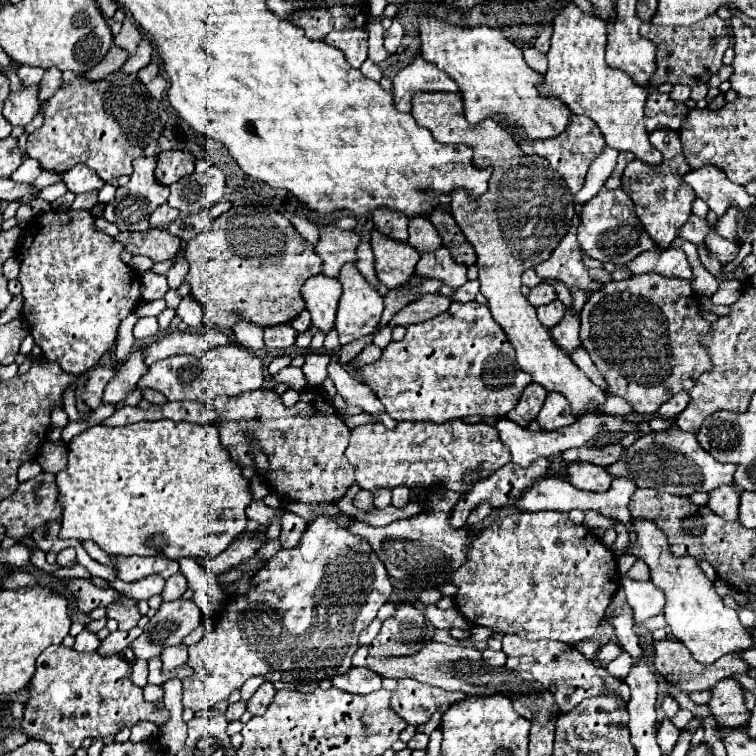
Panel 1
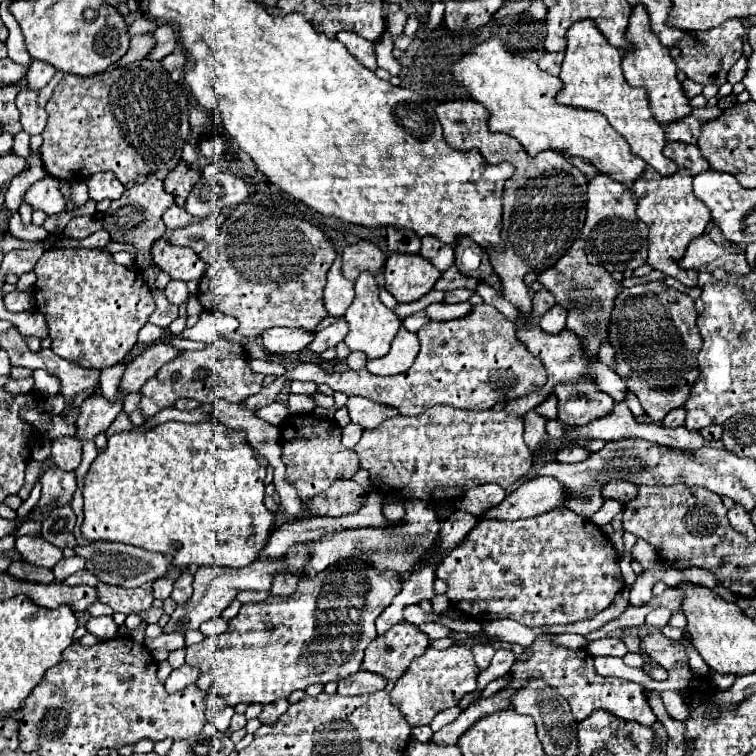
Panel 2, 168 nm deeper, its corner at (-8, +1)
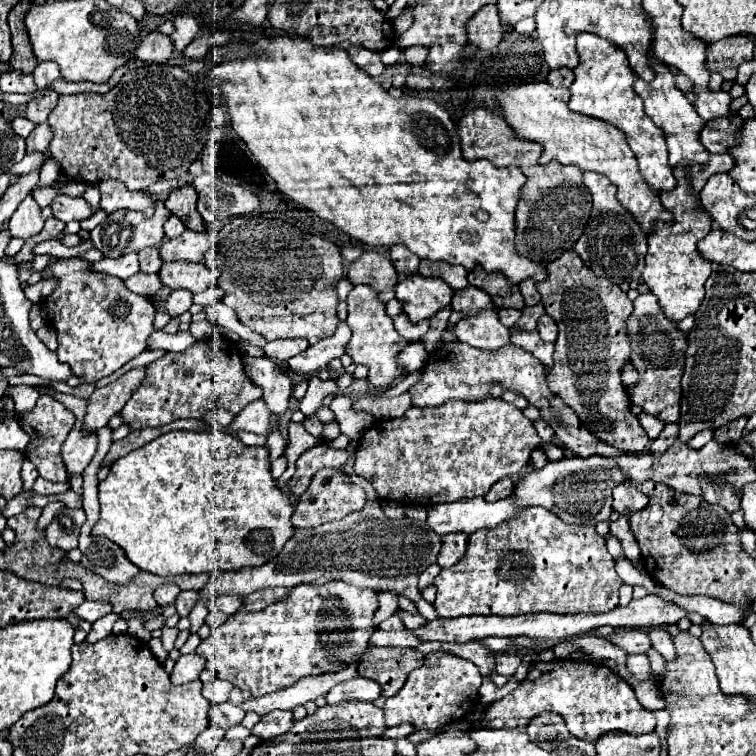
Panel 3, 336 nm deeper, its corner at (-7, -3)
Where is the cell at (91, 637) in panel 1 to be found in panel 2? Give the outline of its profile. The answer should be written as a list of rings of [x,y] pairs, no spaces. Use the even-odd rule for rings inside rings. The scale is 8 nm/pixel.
[[[98,616],[98,618],[90,618],[90,620],[88,620],[86,630],[88,630],[90,634],[94,634],[94,636],[102,642],[102,640],[112,640],[112,638],[116,638],[118,626],[114,624],[112,616]]]

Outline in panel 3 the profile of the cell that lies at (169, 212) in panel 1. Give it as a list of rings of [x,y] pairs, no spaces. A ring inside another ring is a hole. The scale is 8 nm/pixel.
[[[169,216],[167,224],[165,224],[165,236],[167,236],[167,238],[177,238],[177,236],[181,236],[183,230],[185,230],[185,224],[181,224],[179,218]]]

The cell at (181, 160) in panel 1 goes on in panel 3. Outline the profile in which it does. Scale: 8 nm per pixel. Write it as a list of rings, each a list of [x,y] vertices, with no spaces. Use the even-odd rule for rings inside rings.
[[[185,186],[185,188],[179,188],[179,190],[173,190],[169,194],[169,198],[165,200],[165,206],[167,210],[181,218],[183,224],[193,230],[193,232],[203,232],[207,230],[207,224],[205,220],[201,218],[201,214],[197,212],[197,192],[193,186]]]

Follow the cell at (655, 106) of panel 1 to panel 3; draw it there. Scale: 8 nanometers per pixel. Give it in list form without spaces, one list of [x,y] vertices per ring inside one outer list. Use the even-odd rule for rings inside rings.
[[[731,116],[727,120],[711,120],[705,124],[701,132],[703,146],[711,154],[723,154],[729,152],[733,146],[739,144],[739,130],[743,128],[743,118]],[[737,132],[737,136],[735,136]]]

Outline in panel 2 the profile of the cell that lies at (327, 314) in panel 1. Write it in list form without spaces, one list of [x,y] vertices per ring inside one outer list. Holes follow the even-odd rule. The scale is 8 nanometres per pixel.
[[[340,316],[340,318],[336,318],[334,324],[330,324],[328,328],[324,328],[322,332],[318,332],[318,334],[314,336],[314,340],[308,344],[308,348],[310,348],[312,352],[320,354],[320,352],[324,352],[326,348],[336,346],[338,342],[342,342],[346,334],[348,334],[348,324],[346,324],[346,320]]]

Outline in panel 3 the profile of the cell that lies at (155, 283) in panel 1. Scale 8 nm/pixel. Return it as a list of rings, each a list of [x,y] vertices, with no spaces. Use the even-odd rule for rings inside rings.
[[[173,290],[167,296],[163,308],[165,308],[165,312],[169,316],[181,316],[183,312],[187,312],[191,308],[191,304],[193,304],[193,294],[191,292],[187,292],[187,290]]]

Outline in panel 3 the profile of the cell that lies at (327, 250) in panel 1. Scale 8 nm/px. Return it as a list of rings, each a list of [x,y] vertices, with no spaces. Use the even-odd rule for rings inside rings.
[[[363,252],[363,256],[349,264],[347,280],[371,286],[375,292],[393,290],[399,282],[399,274],[393,272],[393,264],[379,252]]]

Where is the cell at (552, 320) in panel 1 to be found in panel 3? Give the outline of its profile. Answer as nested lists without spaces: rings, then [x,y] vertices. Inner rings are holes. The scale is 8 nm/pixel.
[[[543,314],[537,324],[537,332],[545,342],[553,342],[557,338],[557,324],[549,314]]]

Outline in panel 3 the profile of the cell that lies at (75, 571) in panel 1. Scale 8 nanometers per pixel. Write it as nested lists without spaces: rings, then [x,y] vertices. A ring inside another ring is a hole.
[[[163,584],[163,586],[159,586],[157,590],[155,590],[155,600],[157,600],[157,604],[161,604],[161,606],[165,606],[165,604],[173,604],[175,602],[175,598],[179,596],[179,586],[175,586],[175,584]]]

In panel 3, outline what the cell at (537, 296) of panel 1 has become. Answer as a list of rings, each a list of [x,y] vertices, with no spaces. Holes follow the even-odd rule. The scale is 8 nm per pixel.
[[[535,304],[535,306],[523,308],[521,318],[517,320],[515,326],[521,328],[521,330],[535,330],[535,328],[537,328],[537,320],[539,320],[539,316],[543,316],[543,314],[545,314],[543,304]]]

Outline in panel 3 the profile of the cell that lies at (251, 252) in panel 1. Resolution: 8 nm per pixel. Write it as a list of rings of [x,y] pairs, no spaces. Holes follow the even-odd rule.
[[[237,216],[219,232],[219,242],[205,254],[205,264],[219,272],[219,286],[225,290],[223,304],[231,306],[237,318],[263,334],[267,340],[279,338],[305,338],[315,344],[327,336],[333,336],[339,324],[335,306],[335,286],[343,278],[343,260],[339,248],[319,236],[305,234],[299,228],[267,218],[267,216]]]

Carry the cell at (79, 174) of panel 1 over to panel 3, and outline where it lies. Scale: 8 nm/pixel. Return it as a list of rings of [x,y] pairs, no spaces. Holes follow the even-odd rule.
[[[103,180],[99,182],[99,190],[101,190],[99,208],[105,210],[107,214],[115,210],[137,210],[151,218],[155,212],[157,202],[155,196],[149,196],[147,192],[131,192],[119,180]]]

